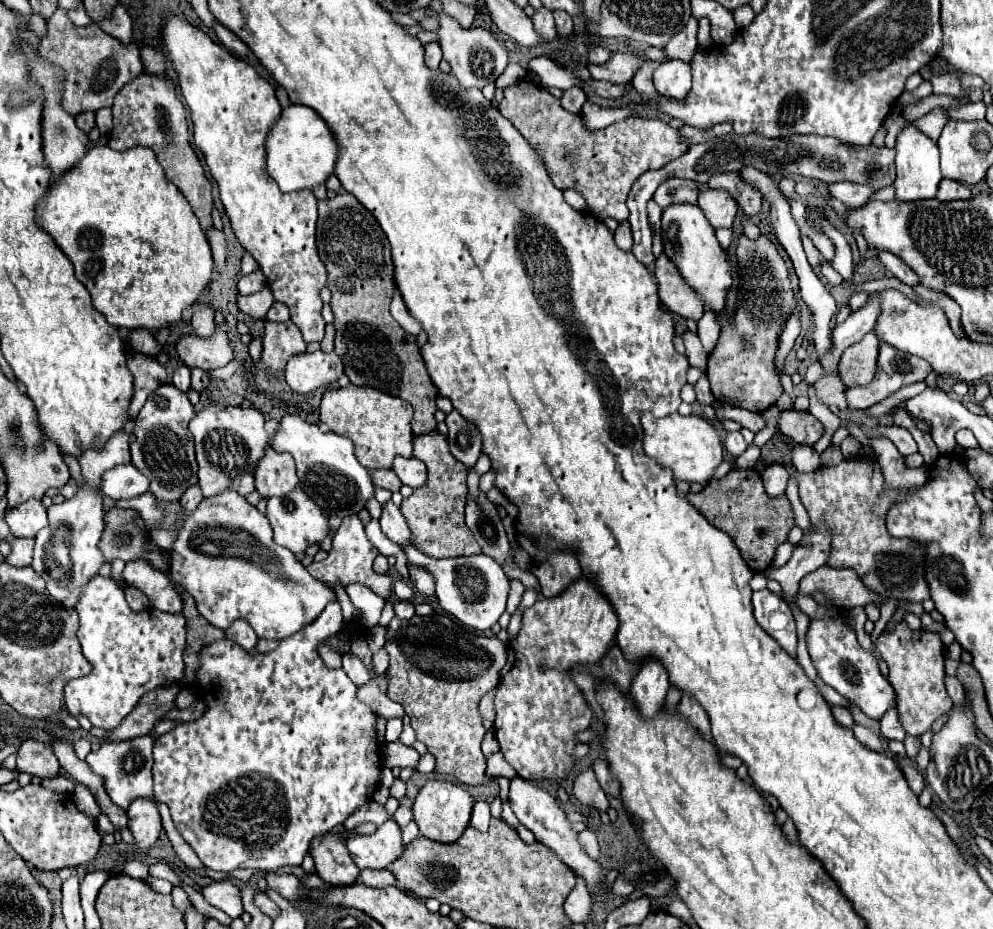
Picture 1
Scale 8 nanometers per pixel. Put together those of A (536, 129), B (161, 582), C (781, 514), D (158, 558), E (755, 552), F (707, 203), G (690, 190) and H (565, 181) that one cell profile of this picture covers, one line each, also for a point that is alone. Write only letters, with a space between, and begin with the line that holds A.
A H
B
C E
D
F
G

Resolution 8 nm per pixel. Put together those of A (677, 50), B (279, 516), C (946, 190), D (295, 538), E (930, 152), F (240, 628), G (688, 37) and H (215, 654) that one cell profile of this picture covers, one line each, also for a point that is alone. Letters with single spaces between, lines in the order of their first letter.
A G
B D
C
E
F
H

